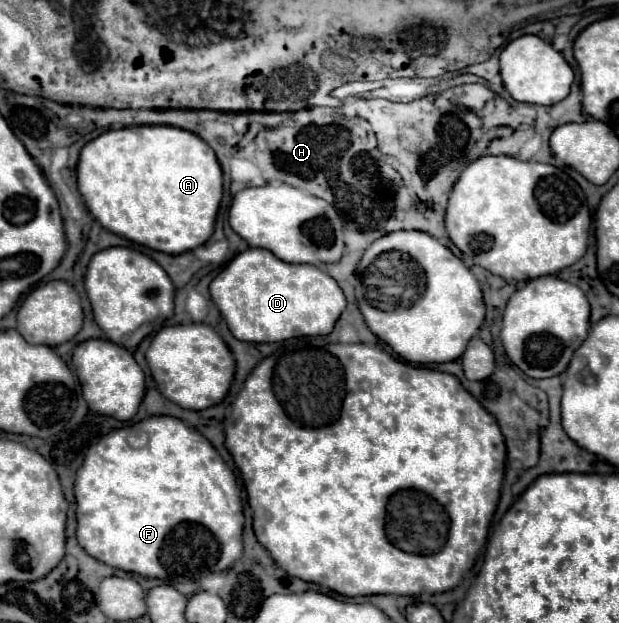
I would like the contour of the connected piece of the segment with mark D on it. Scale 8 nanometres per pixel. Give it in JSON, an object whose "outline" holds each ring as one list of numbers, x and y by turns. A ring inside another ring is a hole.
{"outline":[[249,248,237,254,209,286,231,334,245,342,281,342,297,336,325,336,347,306,339,284,311,264,287,264,273,252]]}

